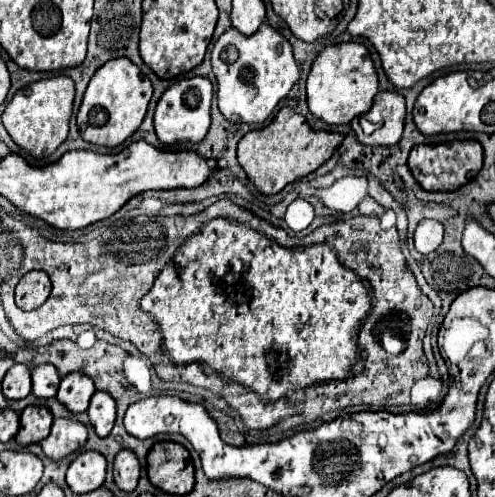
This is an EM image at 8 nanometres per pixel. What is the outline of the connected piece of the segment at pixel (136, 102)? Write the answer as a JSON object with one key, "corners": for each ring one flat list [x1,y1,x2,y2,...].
{"corners":[[126,57,108,61,102,69,98,69,84,91,78,111,78,129,82,137,94,145,116,147,140,127,150,99,152,83,132,61,126,61]]}

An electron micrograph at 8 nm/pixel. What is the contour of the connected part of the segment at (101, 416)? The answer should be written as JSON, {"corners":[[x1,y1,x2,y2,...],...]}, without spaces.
{"corners":[[96,391,92,395,88,415,90,415,90,421,96,429,96,433,100,437,106,437,112,431,114,421,116,421,116,401,114,401,114,397,110,397,110,393,106,393,106,391]]}

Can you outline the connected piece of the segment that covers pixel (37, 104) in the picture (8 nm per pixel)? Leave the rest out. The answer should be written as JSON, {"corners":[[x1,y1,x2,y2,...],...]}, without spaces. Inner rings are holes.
{"corners":[[56,75,50,79,34,81,34,85,26,85,16,91,12,101,6,105,2,113,2,121,10,137,16,145,30,151,32,157,48,157,52,155,68,137,68,123,72,117,74,103,74,81,66,75]]}

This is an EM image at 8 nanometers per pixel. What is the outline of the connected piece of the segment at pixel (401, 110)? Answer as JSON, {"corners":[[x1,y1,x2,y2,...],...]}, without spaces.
{"corners":[[380,91,374,97,374,105,370,109,370,113,366,113,366,119,372,123,378,123,378,129,372,135,364,135,358,119,354,119,350,125,358,137,360,143,364,145,396,145,402,137,402,129,404,129,404,115,406,115,406,107,404,107,404,97,398,91]]}

